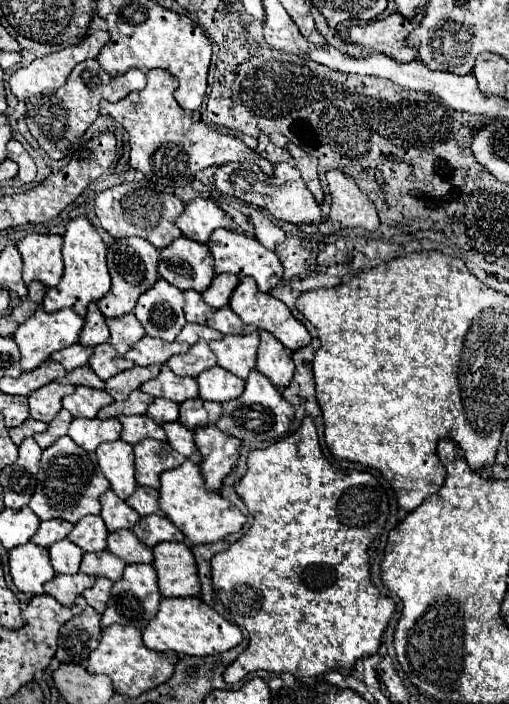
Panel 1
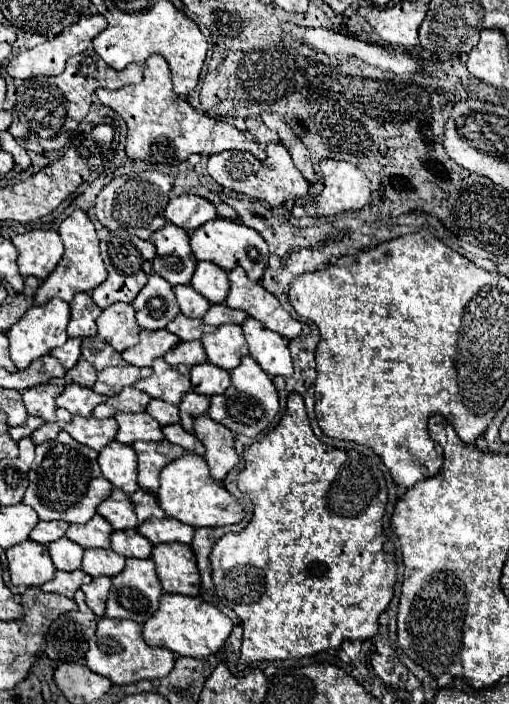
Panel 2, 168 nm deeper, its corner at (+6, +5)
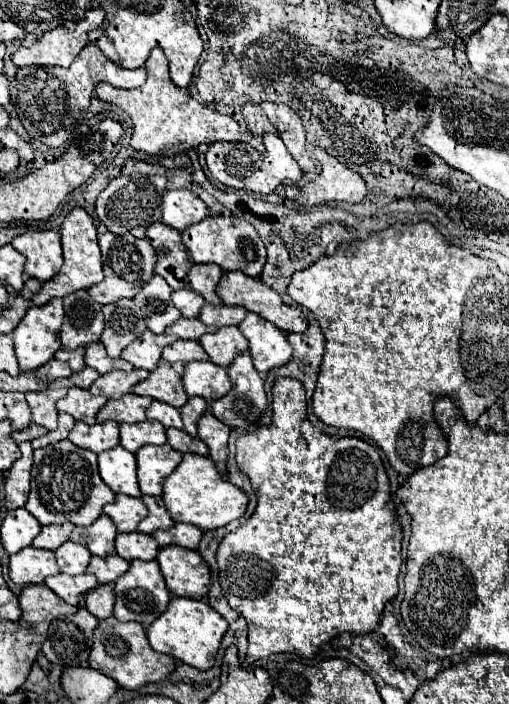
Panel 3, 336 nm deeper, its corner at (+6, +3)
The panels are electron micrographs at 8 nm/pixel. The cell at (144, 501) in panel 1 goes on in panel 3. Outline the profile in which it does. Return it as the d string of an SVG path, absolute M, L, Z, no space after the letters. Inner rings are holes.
M142 496L144 504L148 506L148 516L138 524L138 532L144 532L144 534L152 534L156 530L168 530L174 520L170 518L168 510L160 504L162 500L156 498L156 496Z

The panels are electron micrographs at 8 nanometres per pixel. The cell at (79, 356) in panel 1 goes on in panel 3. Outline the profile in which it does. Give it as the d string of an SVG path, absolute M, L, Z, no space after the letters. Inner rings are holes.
M60 348L60 350L54 354L54 358L66 362L66 364L72 368L72 372L80 372L80 370L86 366L86 364L84 364L84 348L76 348L76 350Z

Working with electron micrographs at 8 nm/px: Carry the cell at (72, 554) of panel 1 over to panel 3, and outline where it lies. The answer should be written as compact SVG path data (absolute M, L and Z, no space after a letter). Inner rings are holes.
M64 542L58 550L56 550L56 560L58 560L58 568L64 574L84 574L90 562L90 552L88 548L84 548L82 544L76 542Z

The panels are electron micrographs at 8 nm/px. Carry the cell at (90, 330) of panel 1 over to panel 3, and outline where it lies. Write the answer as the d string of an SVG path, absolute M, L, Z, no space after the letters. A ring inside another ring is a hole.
M78 290L62 298L64 302L64 324L62 324L62 348L74 350L90 342L98 342L104 330L102 306L92 302L92 296L86 290Z

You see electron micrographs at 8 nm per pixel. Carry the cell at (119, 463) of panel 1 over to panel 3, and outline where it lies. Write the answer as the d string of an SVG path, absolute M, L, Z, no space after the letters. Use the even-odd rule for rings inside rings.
M116 446L98 454L100 478L112 488L114 494L142 496L136 482L136 458L132 452Z

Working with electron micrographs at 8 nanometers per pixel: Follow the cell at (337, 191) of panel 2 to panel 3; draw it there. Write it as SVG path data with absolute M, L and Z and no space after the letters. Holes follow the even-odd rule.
M316 150L316 160L320 164L320 174L314 182L302 188L302 196L308 206L322 202L362 202L366 196L366 184L348 166L340 164L334 156L324 150Z

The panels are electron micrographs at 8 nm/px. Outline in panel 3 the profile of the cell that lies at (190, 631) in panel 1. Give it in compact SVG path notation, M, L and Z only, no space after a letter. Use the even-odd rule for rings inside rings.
M172 598L166 612L158 616L146 630L148 642L156 652L178 658L180 662L194 666L198 670L210 670L216 662L216 654L222 642L222 636L228 628L228 622L216 614L206 602L194 598Z

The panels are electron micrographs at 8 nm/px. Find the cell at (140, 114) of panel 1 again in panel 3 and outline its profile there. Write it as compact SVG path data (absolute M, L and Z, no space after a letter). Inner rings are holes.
M154 48L150 52L150 58L146 60L146 72L148 72L148 80L140 88L124 90L124 88L110 86L108 82L100 82L96 86L96 94L100 100L116 104L130 114L134 122L134 134L130 144L134 150L166 156L170 152L188 152L190 148L196 148L202 142L212 144L216 140L228 140L228 142L244 140L256 148L262 146L258 136L250 134L248 130L244 132L240 124L234 122L230 116L202 106L198 100L190 96L186 88L178 88L168 76L168 60L160 48Z

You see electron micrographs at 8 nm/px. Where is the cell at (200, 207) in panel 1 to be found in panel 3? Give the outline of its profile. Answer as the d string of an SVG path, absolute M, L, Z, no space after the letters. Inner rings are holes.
M166 190L162 198L162 222L184 230L208 216L206 204L190 190Z

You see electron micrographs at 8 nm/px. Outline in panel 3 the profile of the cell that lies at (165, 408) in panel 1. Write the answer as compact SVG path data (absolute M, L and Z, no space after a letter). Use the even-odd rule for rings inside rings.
M154 400L150 404L150 408L146 410L146 416L150 420L158 420L160 424L164 424L166 428L182 428L182 420L180 420L180 410L170 406L170 404L164 404L164 402L158 402Z

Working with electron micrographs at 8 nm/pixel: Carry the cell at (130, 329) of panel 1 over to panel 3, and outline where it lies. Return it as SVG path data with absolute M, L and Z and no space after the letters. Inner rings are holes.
M118 300L112 304L102 306L106 328L102 332L100 342L106 346L110 358L120 358L120 352L140 338L146 330L144 318L132 300Z

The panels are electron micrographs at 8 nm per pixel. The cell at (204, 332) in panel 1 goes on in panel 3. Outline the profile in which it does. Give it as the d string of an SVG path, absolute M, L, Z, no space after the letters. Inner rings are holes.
M178 318L172 326L168 326L166 332L168 334L174 334L174 336L178 336L182 340L198 340L202 334L212 332L212 330L216 330L216 328L210 328L210 326L202 324L198 318L194 318L194 320Z

